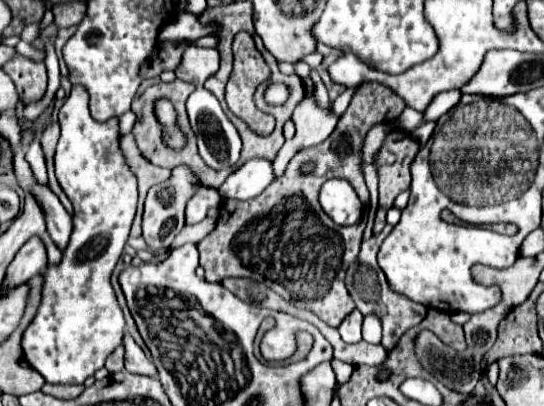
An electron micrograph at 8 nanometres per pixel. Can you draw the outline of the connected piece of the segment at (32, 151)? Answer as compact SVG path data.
M39 138L31 140L31 144L27 148L27 154L25 154L25 160L31 166L31 172L33 172L35 180L37 180L37 184L47 186L47 166L45 166L45 154L43 154Z

